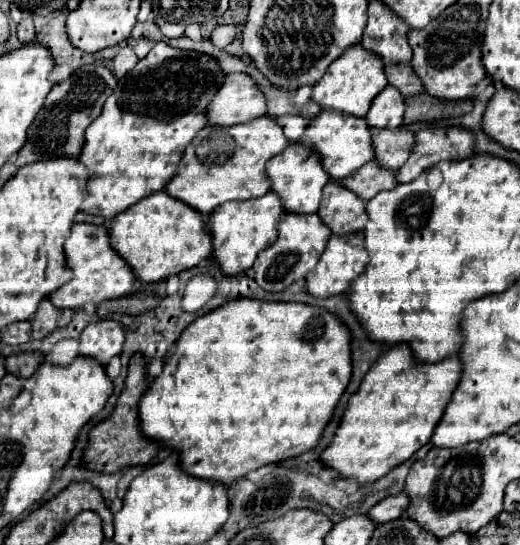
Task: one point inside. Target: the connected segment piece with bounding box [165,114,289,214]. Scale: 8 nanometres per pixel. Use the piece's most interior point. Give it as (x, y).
(222, 164)

